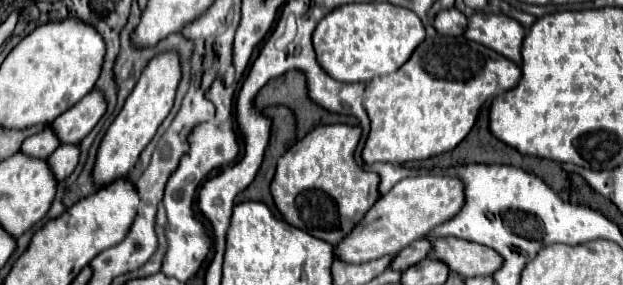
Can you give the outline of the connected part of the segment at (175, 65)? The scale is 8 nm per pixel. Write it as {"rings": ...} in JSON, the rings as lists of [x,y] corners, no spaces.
{"rings":[[[175,50],[161,52],[149,60],[137,86],[133,88],[133,92],[125,100],[123,110],[119,112],[115,122],[109,126],[109,130],[107,130],[107,134],[99,146],[97,164],[93,170],[93,180],[97,184],[103,184],[103,186],[111,184],[115,178],[123,178],[131,172],[131,168],[135,166],[143,148],[151,142],[159,124],[171,112],[179,82],[181,82],[181,58]]]}

